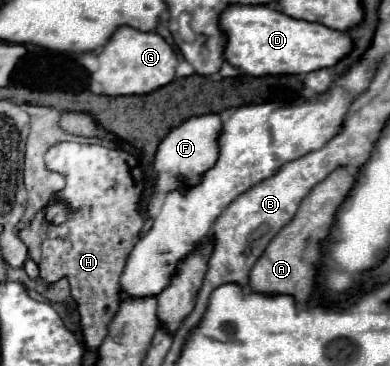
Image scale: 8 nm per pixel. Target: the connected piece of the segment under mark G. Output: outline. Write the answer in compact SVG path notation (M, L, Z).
M121 26L101 50L97 60L99 70L93 74L93 80L97 80L109 96L149 94L151 90L175 80L177 54L157 32L141 32L131 26Z

